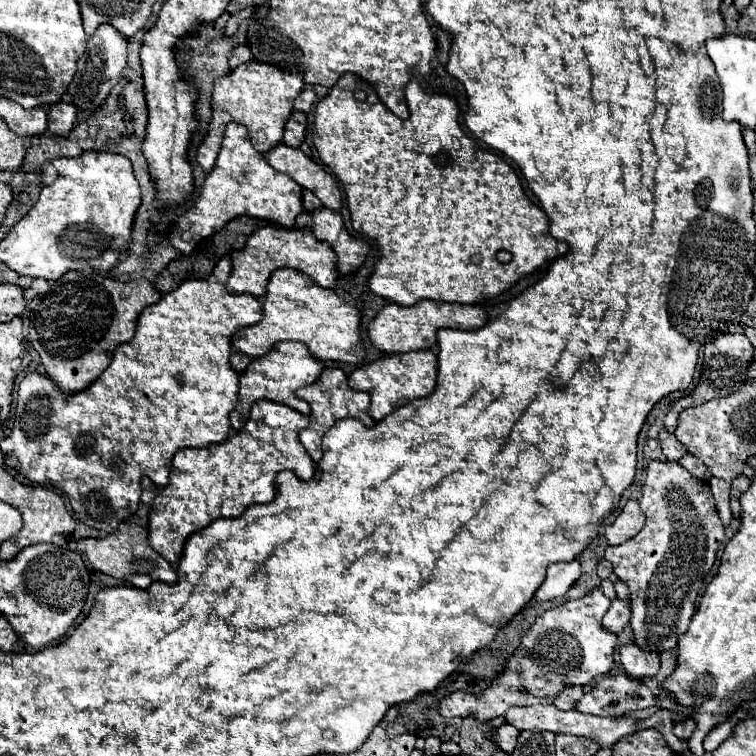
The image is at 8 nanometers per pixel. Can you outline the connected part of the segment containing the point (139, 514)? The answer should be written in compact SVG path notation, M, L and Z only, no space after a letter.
M144 477L142 479L140 507L130 519L120 523L116 533L106 535L102 539L82 539L82 541L78 541L80 553L84 553L88 557L90 565L96 571L100 571L108 577L120 579L120 581L128 581L128 583L132 583L134 587L140 587L140 589L148 589L150 583L154 583L154 581L162 581L162 583L168 583L168 585L176 583L176 573L174 573L172 565L162 555L158 555L148 545L148 539L146 539L146 535L148 535L148 511L150 511L150 505L152 505L154 497L156 497L156 485L148 477Z

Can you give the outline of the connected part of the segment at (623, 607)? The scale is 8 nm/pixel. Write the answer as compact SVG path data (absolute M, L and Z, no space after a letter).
M616 597L608 613L604 615L602 625L612 633L620 633L628 621L630 621L630 601Z

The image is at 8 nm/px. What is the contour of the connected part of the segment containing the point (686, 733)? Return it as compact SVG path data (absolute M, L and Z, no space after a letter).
M688 717L688 719L684 719L684 721L680 721L680 723L674 725L674 735L680 737L680 739L690 739L690 735L694 733L694 729L696 729L696 723L694 723L692 717Z

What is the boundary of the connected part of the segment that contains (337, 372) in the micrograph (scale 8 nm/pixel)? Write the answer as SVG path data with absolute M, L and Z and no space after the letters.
M328 367L322 371L322 375L296 391L298 399L304 399L312 413L310 413L310 425L308 429L302 429L300 431L300 441L302 445L306 447L306 451L310 453L312 461L320 461L322 459L322 453L320 453L320 443L322 443L322 437L324 433L338 421L338 419L344 419L344 417L354 417L354 419L360 419L366 427L372 427L374 425L374 419L368 415L368 405L370 405L370 395L366 391L354 391L352 387L348 387L348 381L346 381L346 373L342 369L336 369L336 367Z

